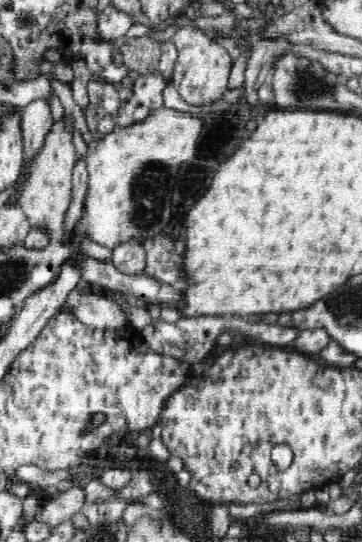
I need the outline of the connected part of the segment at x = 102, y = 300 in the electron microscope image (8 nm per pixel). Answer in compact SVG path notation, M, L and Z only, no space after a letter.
M72 290L66 298L64 307L70 309L73 317L85 326L95 328L112 328L112 326L126 326L129 321L116 301L109 295L96 296L84 294L80 290Z

